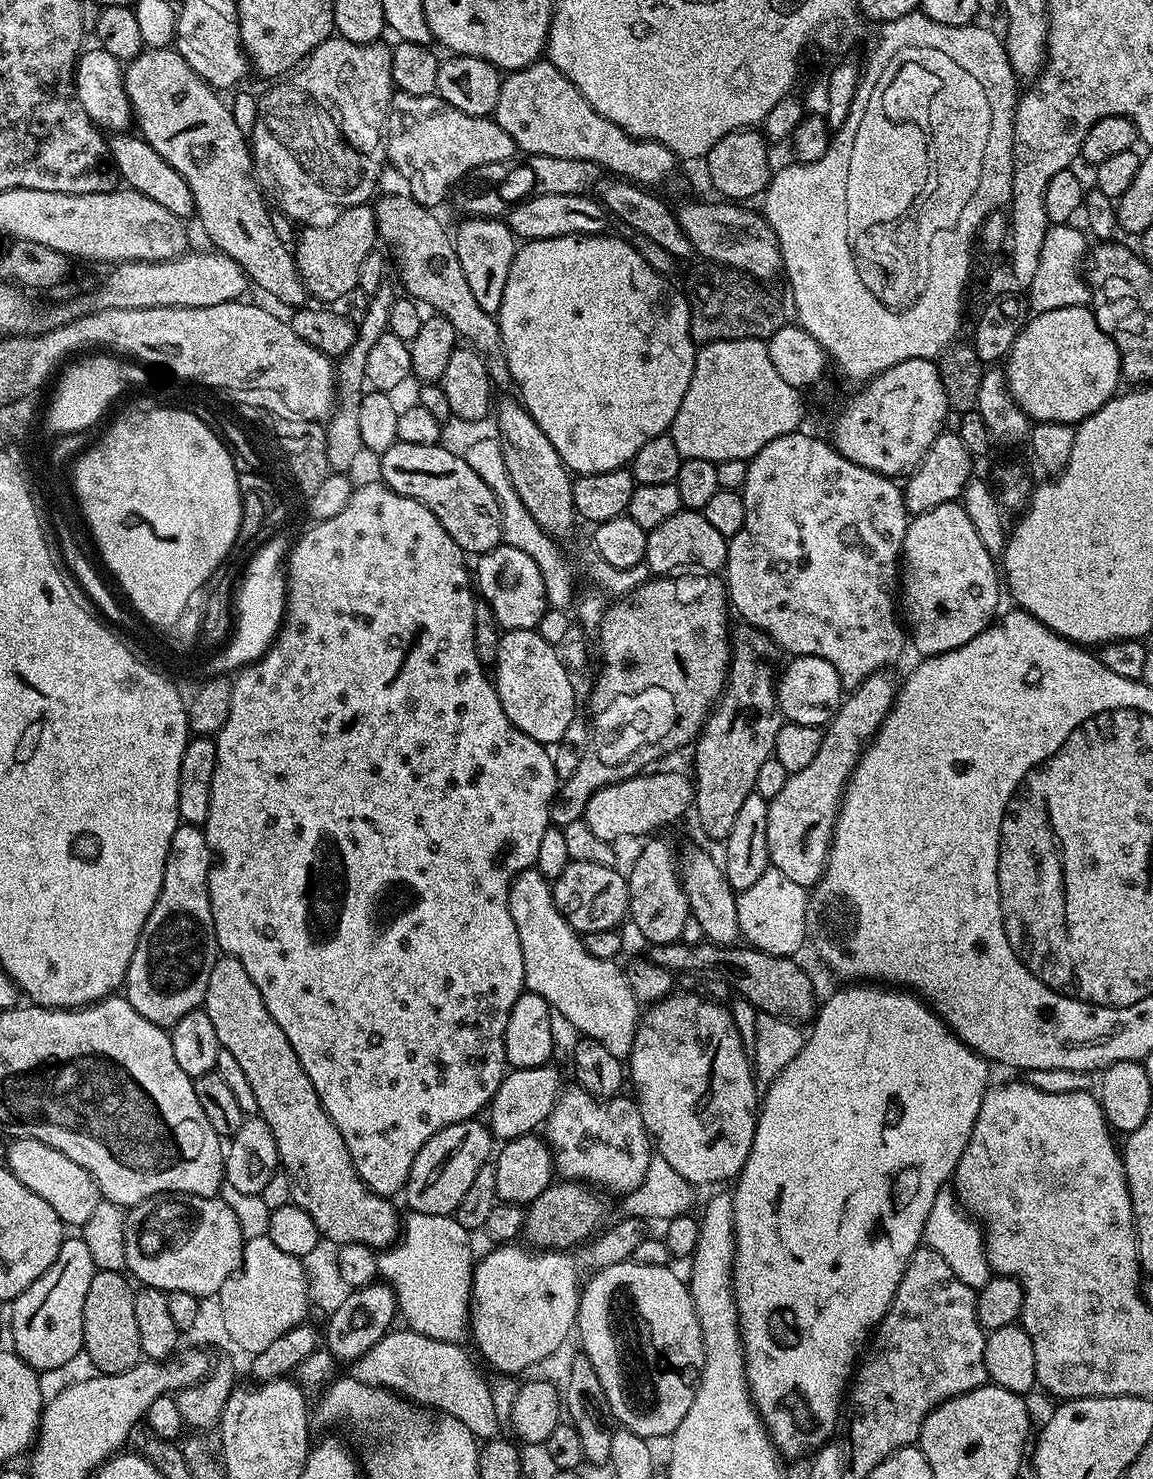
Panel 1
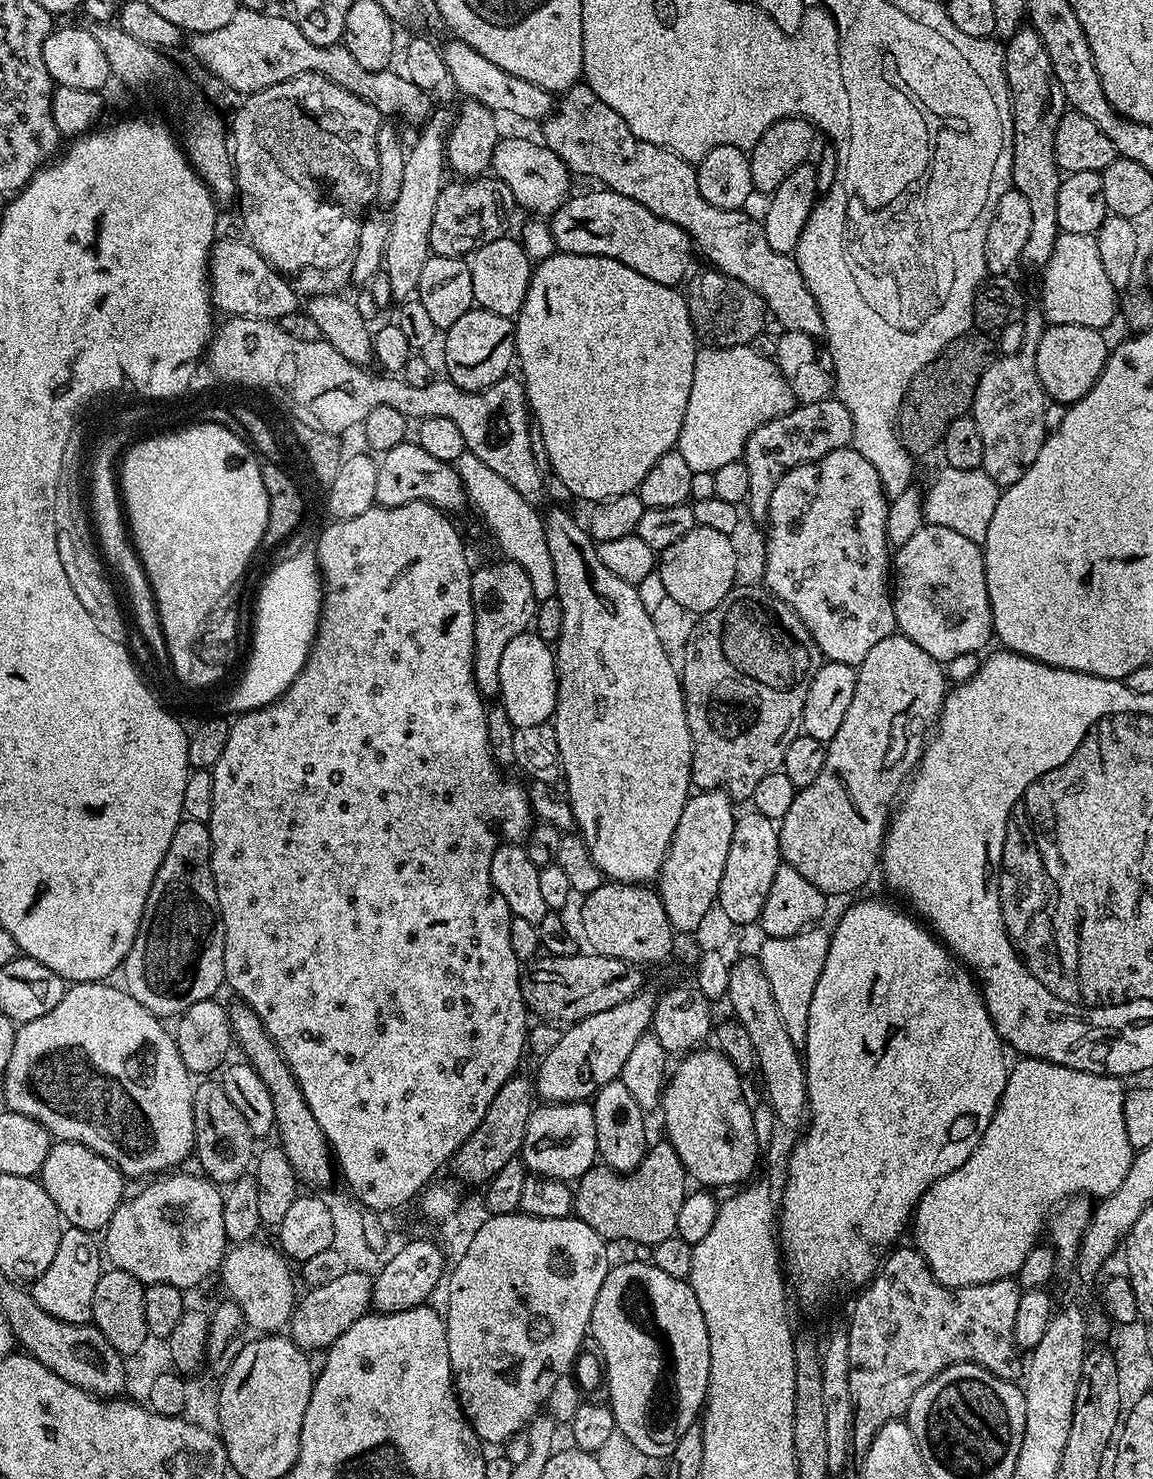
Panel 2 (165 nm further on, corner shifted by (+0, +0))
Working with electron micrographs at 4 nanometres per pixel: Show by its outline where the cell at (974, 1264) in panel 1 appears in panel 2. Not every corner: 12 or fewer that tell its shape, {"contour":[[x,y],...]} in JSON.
{"contour":[[1017,1059],[916,1205],[947,1288],[1019,1273],[1052,1207],[1126,1182],[1126,1084]]}

